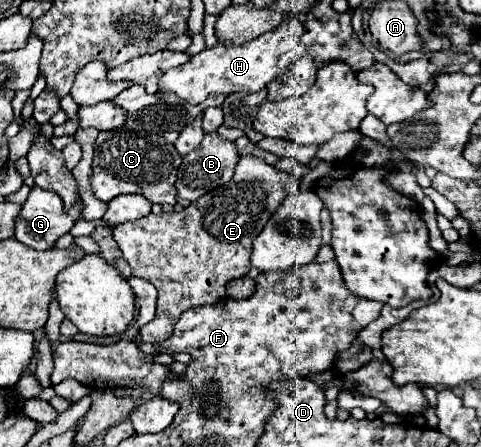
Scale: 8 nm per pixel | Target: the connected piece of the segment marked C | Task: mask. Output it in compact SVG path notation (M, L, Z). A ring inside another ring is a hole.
M116 128L110 132L100 132L94 144L94 162L92 162L92 192L98 200L110 202L120 194L142 194L156 204L176 204L176 166L182 156L168 146L160 134L138 134L128 132L126 128Z

